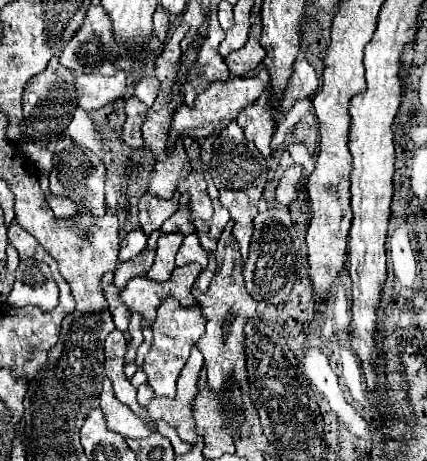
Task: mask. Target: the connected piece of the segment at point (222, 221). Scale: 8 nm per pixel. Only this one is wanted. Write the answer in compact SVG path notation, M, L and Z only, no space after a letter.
M215 199L215 201L213 201L213 219L211 219L211 227L209 227L209 237L219 239L223 227L227 225L227 221L229 221L229 213L227 213L227 211L219 205L219 201Z

